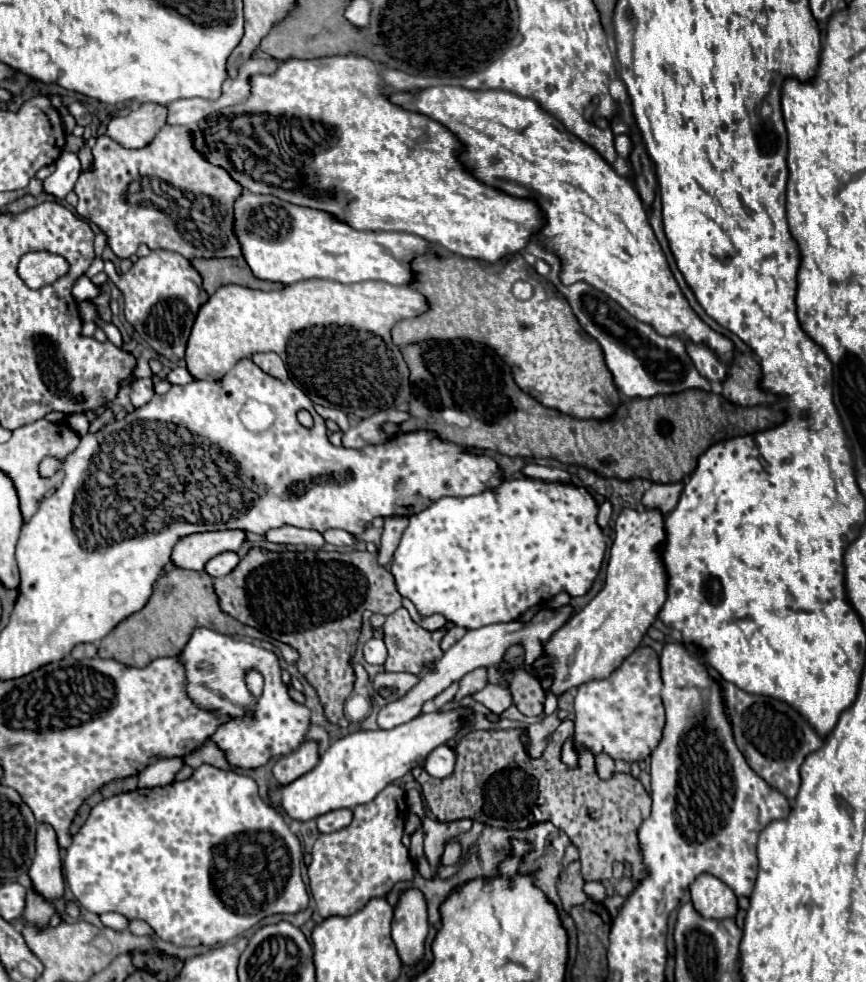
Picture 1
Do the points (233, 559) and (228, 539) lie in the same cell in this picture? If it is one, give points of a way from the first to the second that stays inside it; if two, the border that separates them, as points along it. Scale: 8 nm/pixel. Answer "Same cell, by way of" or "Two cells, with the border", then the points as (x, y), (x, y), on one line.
Two cells, with the border (204, 571), (205, 564), (211, 558), (228, 551), (237, 553)

